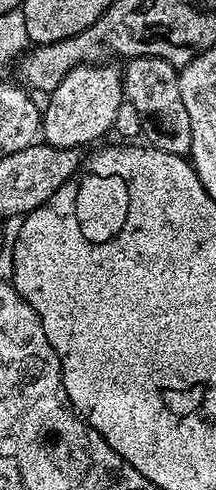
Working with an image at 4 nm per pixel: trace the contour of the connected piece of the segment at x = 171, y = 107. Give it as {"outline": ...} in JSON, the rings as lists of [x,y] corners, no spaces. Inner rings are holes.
{"outline":[[[132,57],[122,69],[122,96],[125,104],[134,108],[138,121],[142,124],[142,133],[153,148],[171,153],[177,157],[186,157],[192,147],[192,125],[188,123],[188,111],[184,108],[184,99],[180,99],[178,86],[179,70],[172,63],[159,57]]]}

